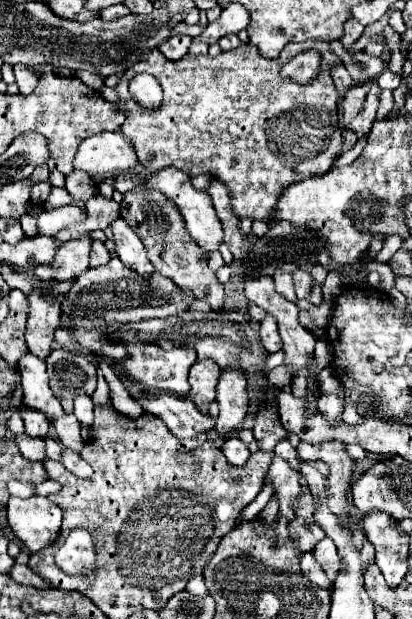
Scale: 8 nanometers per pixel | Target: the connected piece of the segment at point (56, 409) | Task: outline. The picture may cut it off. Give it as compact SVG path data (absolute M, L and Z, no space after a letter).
M27 353L19 359L19 373L23 387L23 405L41 411L49 421L55 421L65 413L59 399L53 395L49 387L45 361Z

